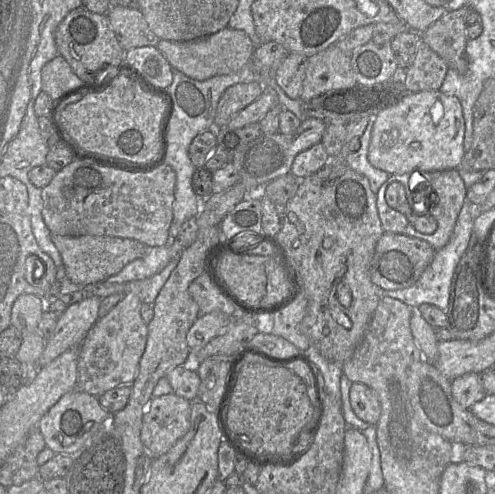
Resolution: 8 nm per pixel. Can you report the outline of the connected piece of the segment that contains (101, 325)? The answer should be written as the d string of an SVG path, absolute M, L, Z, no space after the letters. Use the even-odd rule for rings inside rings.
M128 293L89 329L79 345L76 389L99 397L120 385L132 386L148 333L148 324L140 313L142 304L138 295Z

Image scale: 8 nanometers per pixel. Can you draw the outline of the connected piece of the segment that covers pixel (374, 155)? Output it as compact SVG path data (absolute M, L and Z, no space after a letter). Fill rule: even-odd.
M440 90L409 93L397 104L381 110L373 125L368 160L390 175L415 170L457 169L465 154L465 121L459 99Z

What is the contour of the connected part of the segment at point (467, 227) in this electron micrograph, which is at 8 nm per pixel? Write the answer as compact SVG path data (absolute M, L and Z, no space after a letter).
M465 201L449 242L443 248L436 250L433 261L425 269L421 277L414 285L409 288L398 290L382 290L383 296L389 296L398 299L412 308L418 308L424 303L432 304L447 314L453 274L460 261L460 258L468 248L471 238L474 234L474 220L478 217L475 215L475 206L476 205L470 201Z

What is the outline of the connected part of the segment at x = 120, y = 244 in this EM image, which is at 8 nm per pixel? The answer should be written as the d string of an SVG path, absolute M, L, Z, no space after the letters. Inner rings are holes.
M52 235L51 239L61 254L66 277L82 286L107 280L147 252L146 244L129 238Z

